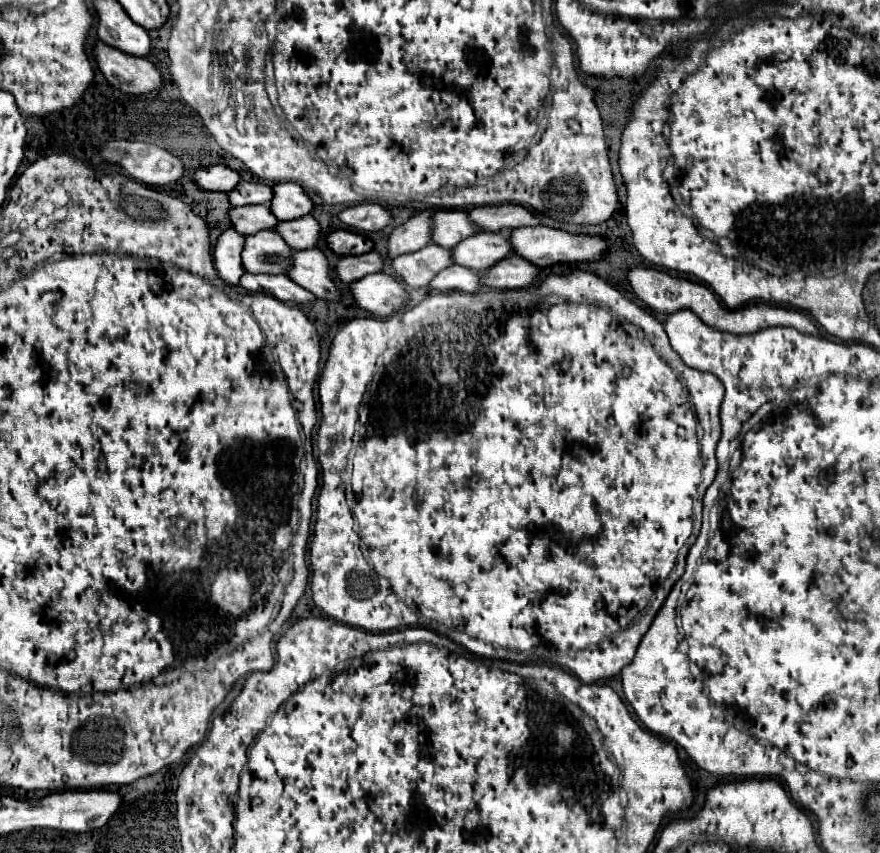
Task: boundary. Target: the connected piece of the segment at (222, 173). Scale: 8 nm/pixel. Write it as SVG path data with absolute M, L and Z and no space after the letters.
M214 164L200 168L194 174L194 182L204 188L204 190L214 190L214 192L230 192L238 186L240 174L224 164Z

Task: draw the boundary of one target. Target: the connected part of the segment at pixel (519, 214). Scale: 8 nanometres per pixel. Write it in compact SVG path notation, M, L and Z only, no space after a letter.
M498 204L498 206L470 208L470 218L476 226L490 230L490 232L540 224L538 216L534 216L528 208L522 208L520 204L502 204L502 206Z

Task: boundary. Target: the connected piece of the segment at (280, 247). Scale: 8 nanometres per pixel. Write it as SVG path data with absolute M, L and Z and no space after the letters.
M262 230L254 236L246 236L246 246L242 252L242 264L250 274L288 274L294 248L278 236L274 230Z

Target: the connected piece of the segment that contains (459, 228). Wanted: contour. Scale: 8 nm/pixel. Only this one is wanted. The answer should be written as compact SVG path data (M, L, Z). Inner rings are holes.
M438 210L432 218L432 242L444 248L454 248L466 236L478 234L478 228L466 220L468 210Z

